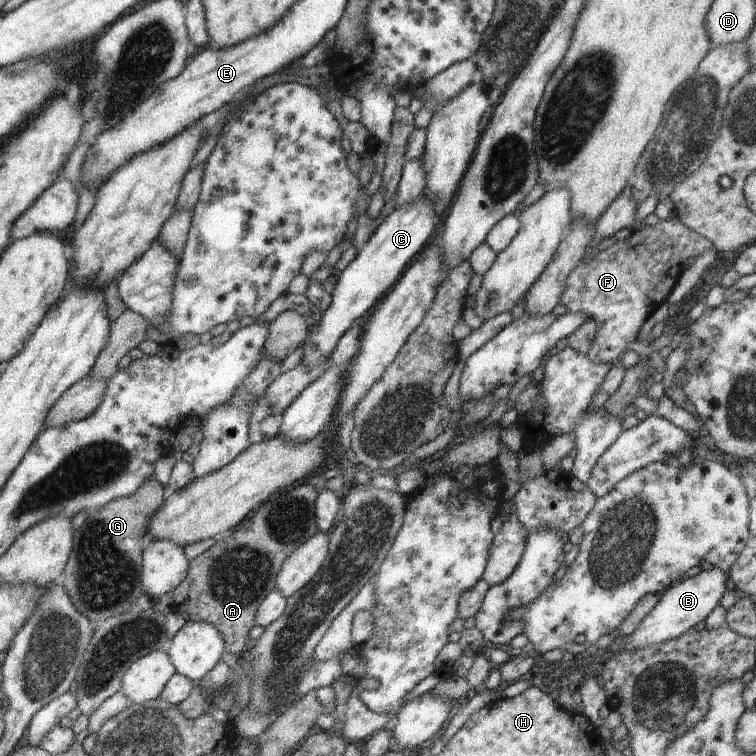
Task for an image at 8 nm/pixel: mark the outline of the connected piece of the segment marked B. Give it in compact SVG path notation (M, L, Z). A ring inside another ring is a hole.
M716 567L709 571L701 571L688 579L680 579L658 596L659 601L651 613L644 618L639 628L631 634L627 643L625 638L618 642L614 652L616 650L633 651L634 649L644 648L649 644L660 644L678 638L681 634L696 626L698 622L702 622L714 608L720 605L720 599L730 587L728 575Z

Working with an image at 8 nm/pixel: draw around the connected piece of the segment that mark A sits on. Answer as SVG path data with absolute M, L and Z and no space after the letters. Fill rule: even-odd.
M303 480L300 484L302 486L296 484L292 488L282 489L282 492L278 491L278 494L270 495L257 510L241 520L234 529L217 535L213 547L189 561L186 578L169 592L174 602L172 606L174 613L181 614L190 623L204 621L217 627L225 642L225 652L238 657L243 653L248 633L255 626L256 611L266 596L275 589L276 577L283 562L319 531L314 512L314 503L319 494L312 481Z

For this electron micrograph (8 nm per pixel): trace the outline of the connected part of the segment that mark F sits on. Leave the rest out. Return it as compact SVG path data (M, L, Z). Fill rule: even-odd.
M667 219L654 226L642 223L628 239L619 240L617 244L596 253L585 263L580 262L568 275L564 292L559 298L560 303L564 304L570 313L588 313L599 326L594 344L586 354L592 362L612 365L620 360L628 350L626 346L638 338L646 318L667 300L685 267L683 263L700 256L705 250L715 250L711 240L682 224L680 219Z

